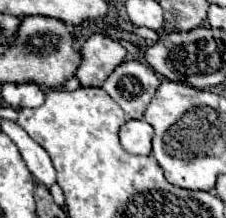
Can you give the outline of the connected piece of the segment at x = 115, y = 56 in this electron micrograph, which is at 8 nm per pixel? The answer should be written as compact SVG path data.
M93 34L79 50L81 64L77 66L75 78L81 86L103 86L105 78L125 60L125 48L107 36Z

